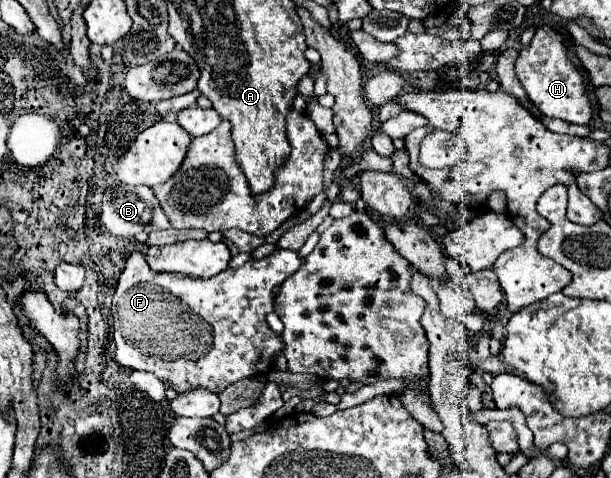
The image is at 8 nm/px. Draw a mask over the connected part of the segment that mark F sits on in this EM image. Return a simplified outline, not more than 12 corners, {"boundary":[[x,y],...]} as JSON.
{"boundary":[[276,250],[210,280],[134,252],[112,298],[118,364],[176,394],[268,374],[266,314],[302,266]]}

